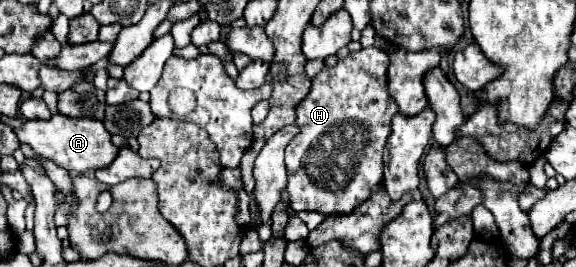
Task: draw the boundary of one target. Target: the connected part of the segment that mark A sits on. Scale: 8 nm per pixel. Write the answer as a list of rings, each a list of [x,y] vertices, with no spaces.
[[[53,114],[49,120],[27,120],[17,128],[17,136],[23,144],[29,144],[37,154],[57,162],[57,166],[67,172],[87,172],[109,166],[119,148],[111,144],[111,134],[99,120],[91,118],[69,118],[63,114]]]

